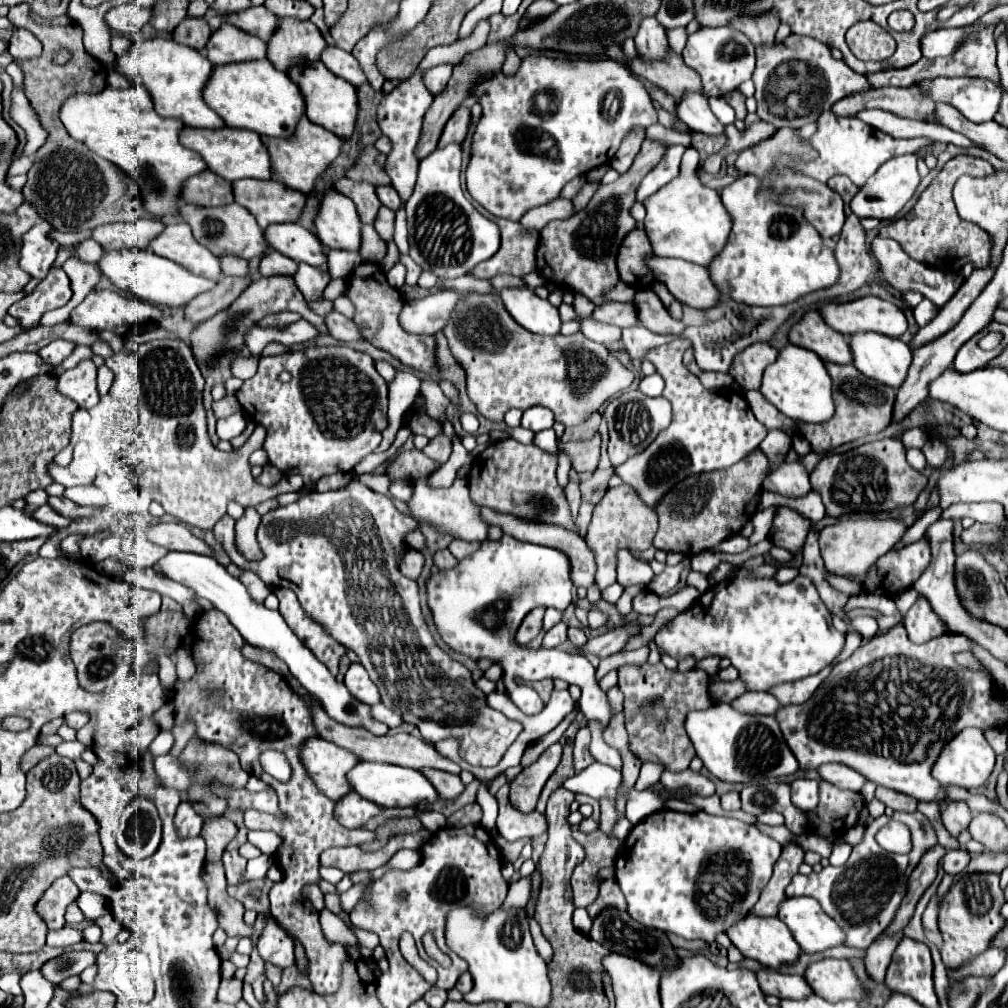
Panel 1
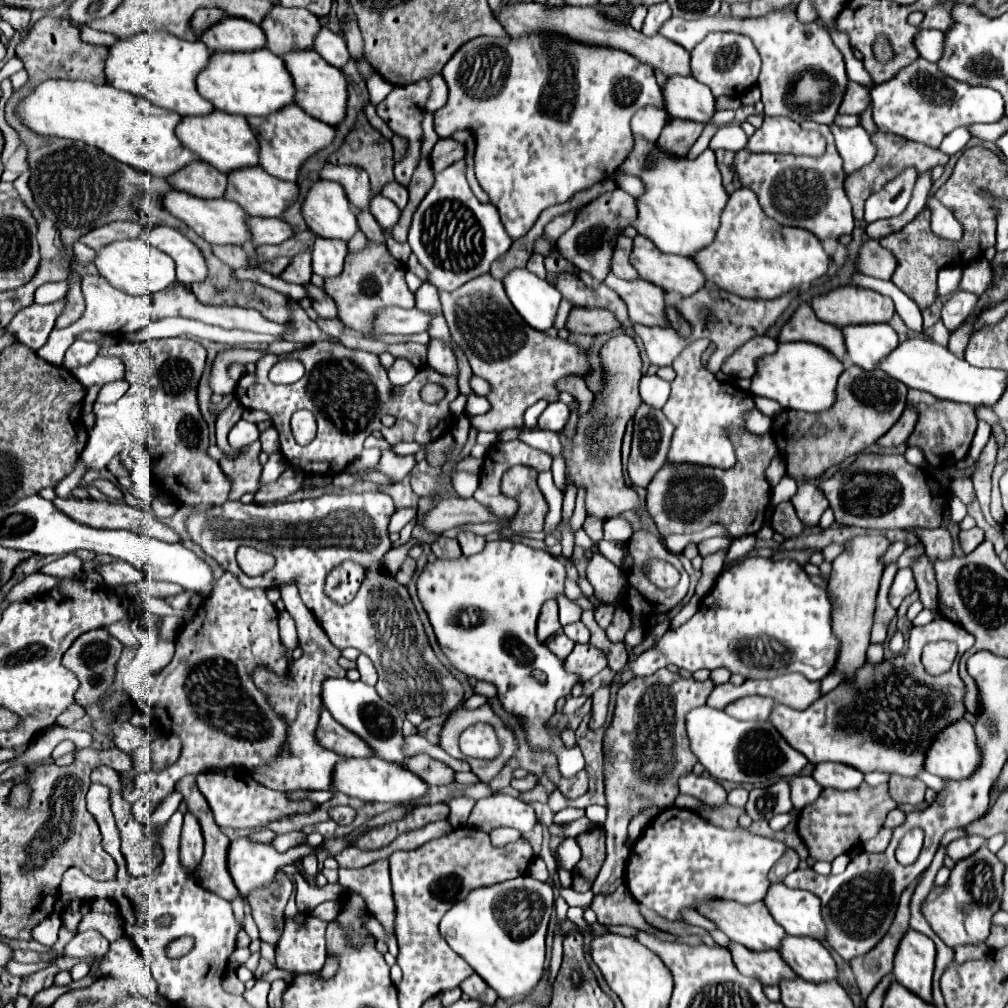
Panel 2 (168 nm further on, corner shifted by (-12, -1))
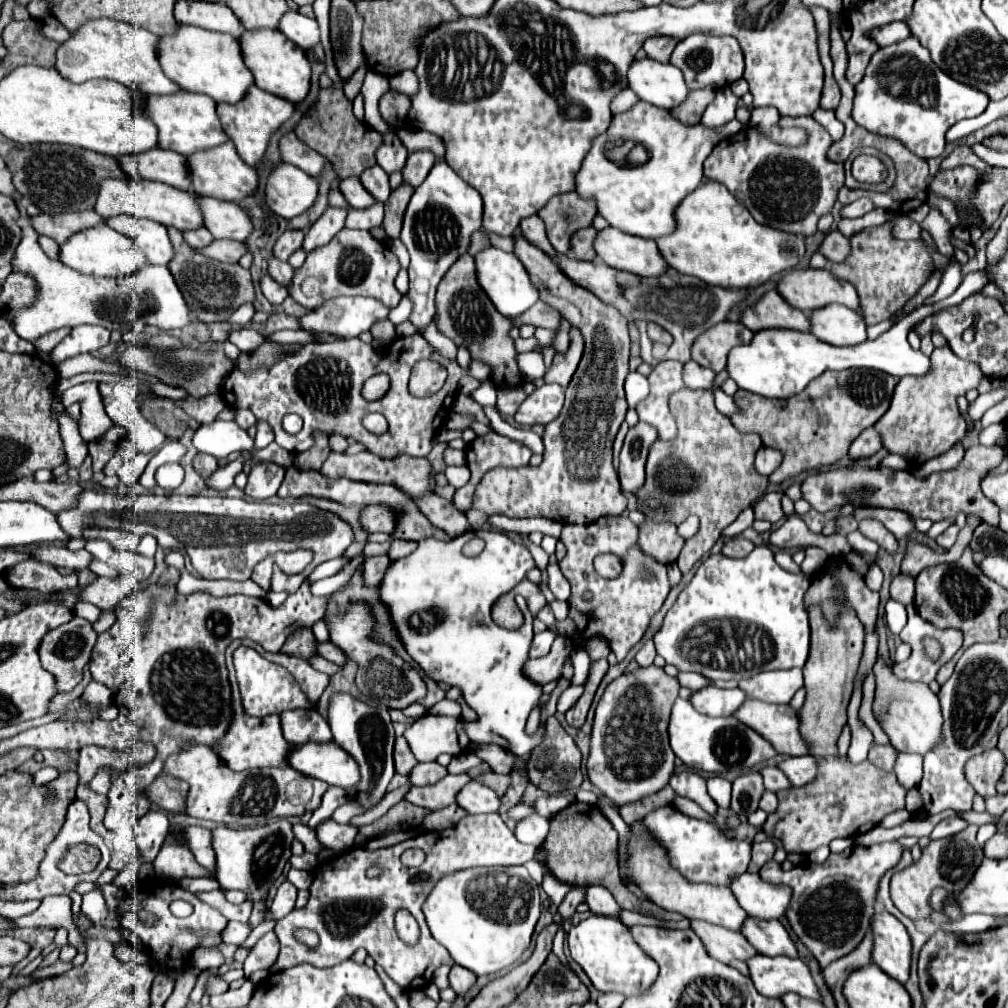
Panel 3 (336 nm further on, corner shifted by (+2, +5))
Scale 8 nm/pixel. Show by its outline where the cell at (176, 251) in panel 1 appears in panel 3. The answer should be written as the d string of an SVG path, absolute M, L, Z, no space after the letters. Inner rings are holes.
M116 216L116 218L108 218L108 226L132 238L142 248L150 264L166 266L174 258L174 248L164 224L146 218Z

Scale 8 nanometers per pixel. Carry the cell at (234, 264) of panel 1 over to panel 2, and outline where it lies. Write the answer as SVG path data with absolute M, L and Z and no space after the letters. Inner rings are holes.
M214 244L212 252L214 252L214 256L218 256L224 264L228 264L234 270L248 266L248 254L244 252L242 246L236 246L236 244L224 244L224 246Z

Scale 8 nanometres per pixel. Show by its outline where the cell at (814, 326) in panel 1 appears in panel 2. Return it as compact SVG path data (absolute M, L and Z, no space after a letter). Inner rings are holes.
M802 302L796 308L792 318L782 326L778 334L778 342L798 342L798 340L818 344L840 360L844 360L846 356L842 330L834 324L818 320L808 302Z

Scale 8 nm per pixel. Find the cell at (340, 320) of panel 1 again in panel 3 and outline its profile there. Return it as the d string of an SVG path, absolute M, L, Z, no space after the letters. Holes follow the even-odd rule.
M272 258L272 260L270 260L270 276L272 276L278 284L290 288L290 282L292 282L292 278L294 278L294 268L292 268L288 262L282 262L282 260L278 260L278 258Z

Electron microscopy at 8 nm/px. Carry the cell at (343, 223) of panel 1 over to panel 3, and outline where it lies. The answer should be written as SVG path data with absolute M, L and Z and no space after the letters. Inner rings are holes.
M280 164L272 170L266 184L266 204L286 220L304 214L318 198L318 180L306 176L296 166Z

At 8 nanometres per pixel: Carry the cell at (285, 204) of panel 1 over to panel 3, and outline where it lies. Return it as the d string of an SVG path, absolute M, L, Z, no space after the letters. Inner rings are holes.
M226 142L214 150L192 154L188 158L188 166L190 166L190 176L192 176L192 188L202 198L220 198L226 202L242 202L242 198L248 198L258 188L258 172L242 162L232 142Z

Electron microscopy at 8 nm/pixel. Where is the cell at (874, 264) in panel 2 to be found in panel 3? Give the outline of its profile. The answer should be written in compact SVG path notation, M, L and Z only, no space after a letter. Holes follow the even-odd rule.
M830 230L820 246L820 252L830 262L844 262L850 256L850 238L844 236L840 230Z

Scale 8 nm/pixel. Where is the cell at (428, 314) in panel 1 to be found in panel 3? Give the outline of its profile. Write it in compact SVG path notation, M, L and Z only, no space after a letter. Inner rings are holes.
M340 296L308 312L304 318L300 318L300 326L302 330L332 332L342 338L354 338L368 332L372 324L388 320L388 312L390 308L382 306L382 302L376 298Z

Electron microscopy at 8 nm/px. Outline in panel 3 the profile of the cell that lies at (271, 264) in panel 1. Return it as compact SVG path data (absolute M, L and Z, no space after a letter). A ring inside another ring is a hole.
M216 240L210 246L206 246L204 250L198 250L208 258L214 258L218 262L228 262L234 264L238 262L244 254L250 252L250 248L244 242L234 242L234 240Z

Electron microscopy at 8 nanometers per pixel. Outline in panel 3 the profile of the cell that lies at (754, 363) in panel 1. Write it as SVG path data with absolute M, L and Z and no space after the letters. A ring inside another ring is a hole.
M720 322L706 330L692 348L692 358L706 368L712 368L714 372L720 372L726 368L728 352L734 346L748 344L754 338L754 332L748 330L744 324L736 322Z

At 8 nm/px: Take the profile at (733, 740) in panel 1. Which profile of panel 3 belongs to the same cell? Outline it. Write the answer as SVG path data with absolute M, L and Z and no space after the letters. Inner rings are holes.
M678 698L674 702L668 734L670 734L670 746L672 746L674 754L688 768L710 772L710 774L720 774L720 776L746 774L742 770L754 768L756 764L762 764L774 756L778 756L778 752L774 750L774 746L770 746L770 742L766 742L752 728L744 726L738 718L734 718L734 716L712 718L712 716L700 714L694 710L690 700L682 700L682 698Z

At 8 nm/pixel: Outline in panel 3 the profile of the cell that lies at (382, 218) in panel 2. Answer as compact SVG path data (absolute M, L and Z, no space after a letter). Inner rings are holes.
M346 178L340 182L340 192L344 194L344 198L348 200L348 204L352 208L358 208L358 210L364 210L364 208L370 208L374 202L374 198L370 198L370 192L364 190L362 182L358 178Z

